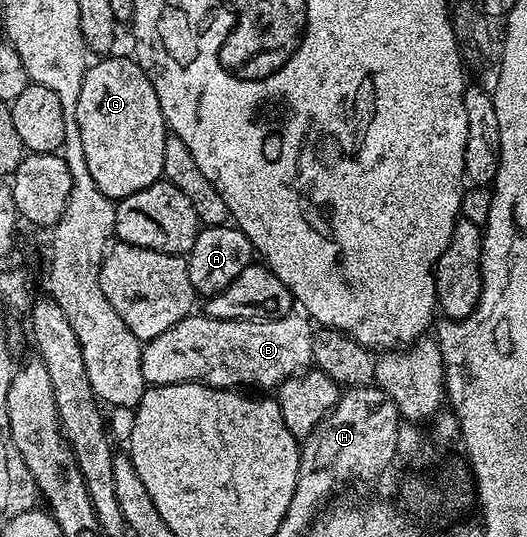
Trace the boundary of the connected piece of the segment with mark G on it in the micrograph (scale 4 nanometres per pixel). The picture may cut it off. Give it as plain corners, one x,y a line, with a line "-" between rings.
102,56
95,64
87,65
86,75
77,100
73,125
78,125
76,136
84,148
84,160
88,164
88,172
96,182
96,188
104,192
104,196
112,199
127,198
163,177
164,144
168,127
166,117
160,108
160,100
156,96
156,88
152,88
152,80
140,68
133,57
114,58

